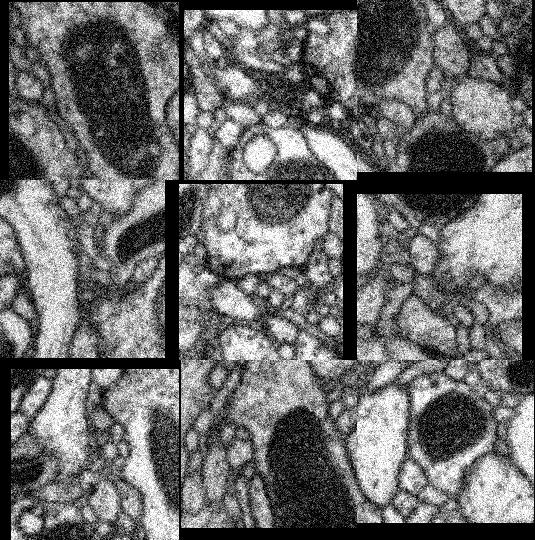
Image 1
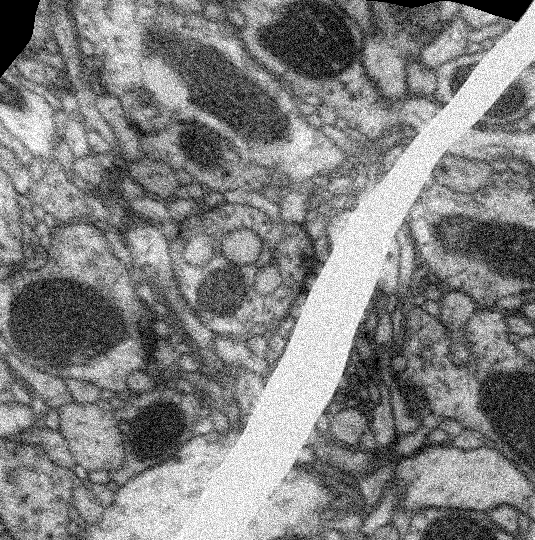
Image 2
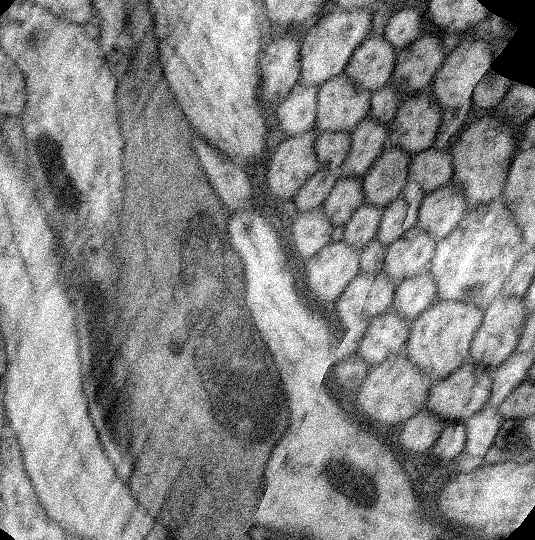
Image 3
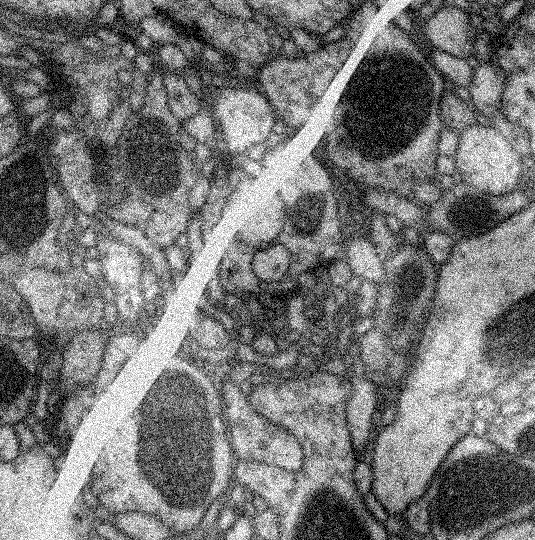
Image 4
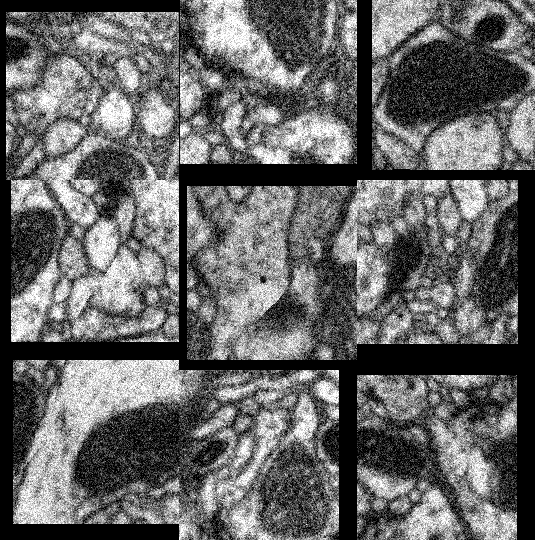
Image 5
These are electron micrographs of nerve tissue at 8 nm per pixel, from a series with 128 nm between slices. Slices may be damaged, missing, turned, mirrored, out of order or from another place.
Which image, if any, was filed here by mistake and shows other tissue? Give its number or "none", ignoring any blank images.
3

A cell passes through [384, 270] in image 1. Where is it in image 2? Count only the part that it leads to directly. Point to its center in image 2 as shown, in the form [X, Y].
[348, 427]

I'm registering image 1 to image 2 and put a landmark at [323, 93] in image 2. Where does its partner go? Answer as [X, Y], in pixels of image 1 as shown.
[61, 196]

